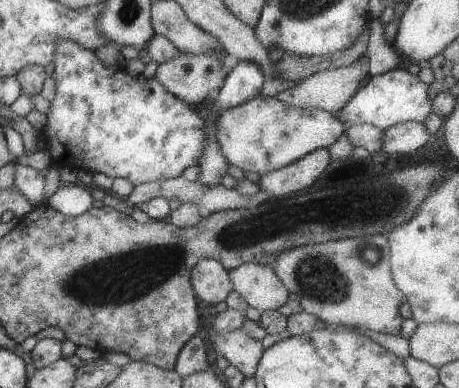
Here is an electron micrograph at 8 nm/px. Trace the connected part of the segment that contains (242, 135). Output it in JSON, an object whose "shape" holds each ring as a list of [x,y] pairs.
{"shape":[[[262,95],[220,112],[214,127],[226,163],[239,168],[242,173],[251,172],[259,176],[296,162],[311,151],[327,148],[344,131],[342,122],[324,110],[296,108]]]}

